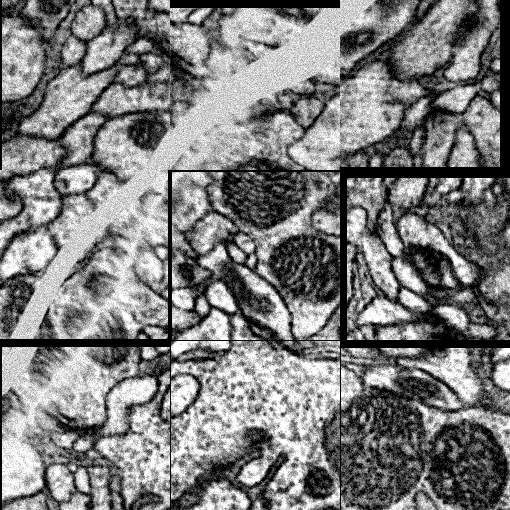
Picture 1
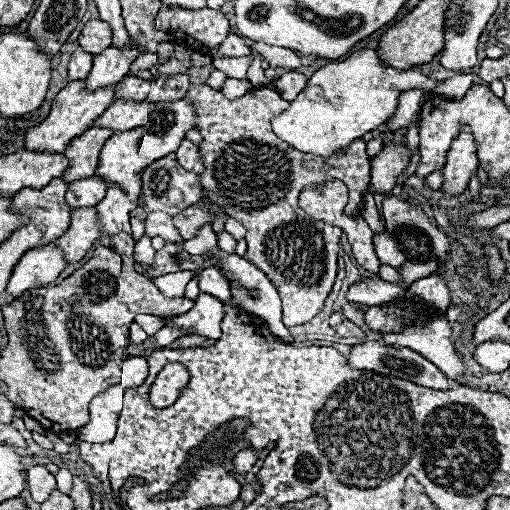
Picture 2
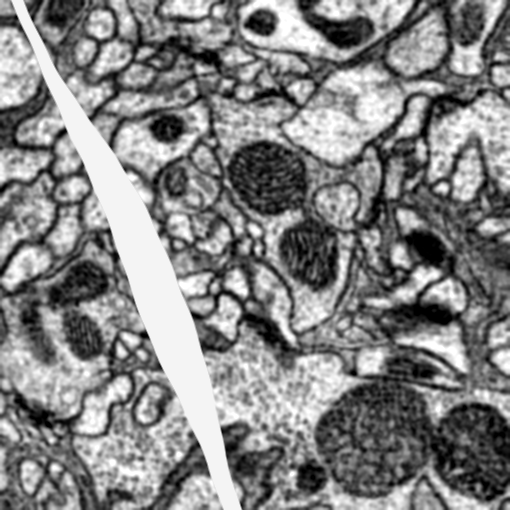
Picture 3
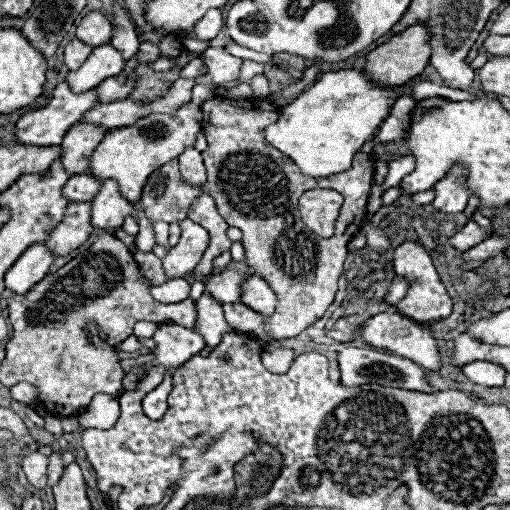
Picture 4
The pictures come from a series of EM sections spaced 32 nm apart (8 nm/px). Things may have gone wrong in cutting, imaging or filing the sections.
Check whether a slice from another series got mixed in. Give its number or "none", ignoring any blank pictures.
none

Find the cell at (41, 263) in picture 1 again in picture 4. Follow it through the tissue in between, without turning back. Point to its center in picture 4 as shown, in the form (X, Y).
(36, 262)

